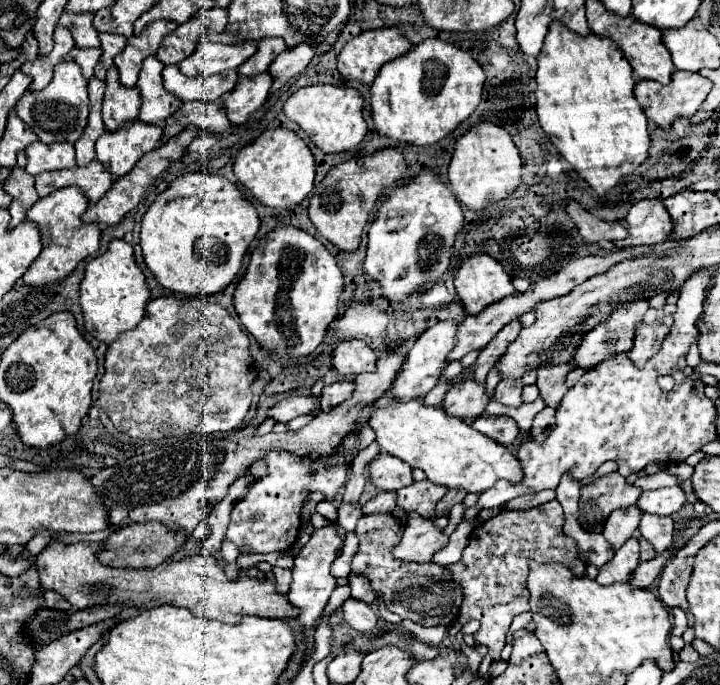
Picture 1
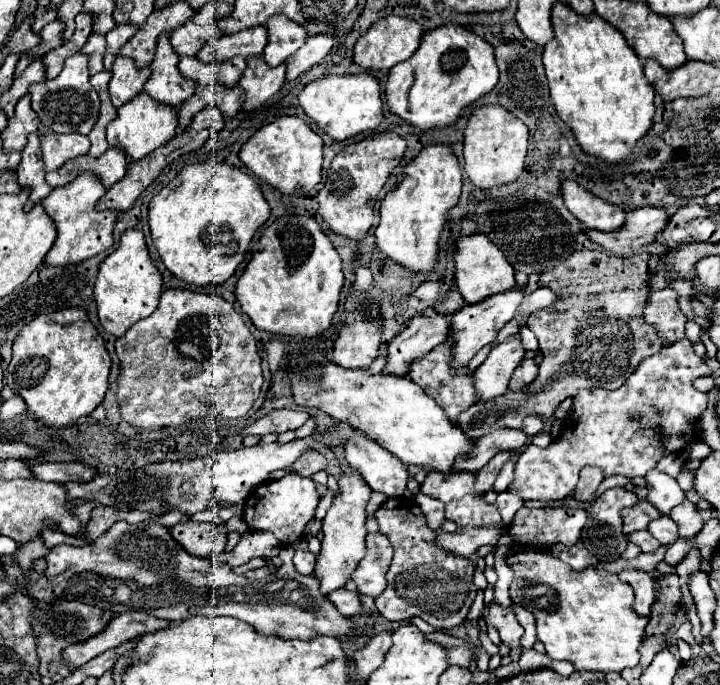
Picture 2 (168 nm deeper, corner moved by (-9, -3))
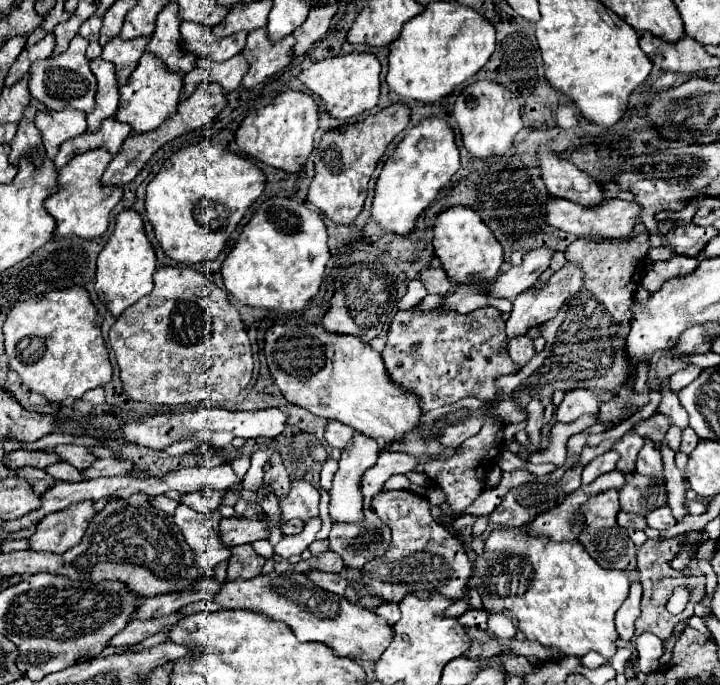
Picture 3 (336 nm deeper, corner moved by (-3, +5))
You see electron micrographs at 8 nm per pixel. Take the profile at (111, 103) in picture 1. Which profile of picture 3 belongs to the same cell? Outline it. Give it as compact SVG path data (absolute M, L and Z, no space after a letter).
M120 37L116 39L110 39L106 43L106 47L102 49L102 59L104 61L110 61L114 63L116 67L116 79L118 79L118 87L122 87L130 73L136 69L140 57L144 55L144 49L148 45L148 37L140 37L140 39L130 39L130 41L124 41Z

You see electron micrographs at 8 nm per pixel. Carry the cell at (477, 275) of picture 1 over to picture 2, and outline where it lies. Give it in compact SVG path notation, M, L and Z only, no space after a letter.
M474 233L468 237L460 237L456 241L456 253L454 253L454 283L464 297L466 303L478 303L494 293L508 291L516 287L514 281L514 269L508 263L506 255L482 233Z

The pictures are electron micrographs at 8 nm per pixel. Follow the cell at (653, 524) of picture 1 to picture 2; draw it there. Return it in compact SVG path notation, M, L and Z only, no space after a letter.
M662 515L660 519L652 521L648 525L648 531L662 543L662 545L668 545L668 543L674 543L678 539L678 525L668 517L668 515Z

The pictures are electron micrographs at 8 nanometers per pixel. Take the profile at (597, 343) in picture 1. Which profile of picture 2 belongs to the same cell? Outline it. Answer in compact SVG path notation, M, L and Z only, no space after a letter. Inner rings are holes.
M590 249L574 251L566 261L558 263L554 269L544 273L540 283L550 285L552 291L562 291L562 299L558 299L558 303L554 303L554 307L544 307L544 309L534 311L534 315L530 315L530 319L526 323L532 331L536 329L540 351L544 355L544 359L540 363L540 373L534 379L534 383L530 383L530 387L524 387L522 391L510 391L508 389L498 399L476 401L470 409L462 411L456 417L454 425L458 429L462 429L468 439L476 441L482 435L496 431L498 427L522 429L524 419L528 415L538 415L540 419L550 419L554 415L556 407L564 399L574 397L580 389L596 389L596 387L616 389L616 387L622 387L622 383L626 383L626 379L636 371L636 365L642 359L646 359L646 357L650 357L662 349L662 341L658 339L658 333L654 331L654 327L650 327L644 321L644 313L642 313L642 309L648 301L648 293L650 293L648 253L634 253L632 257L614 257L614 255L608 255L604 251L590 251ZM562 317L590 317L584 321L574 321L568 327L568 339L566 341L572 341L572 351L568 355L562 353Z

